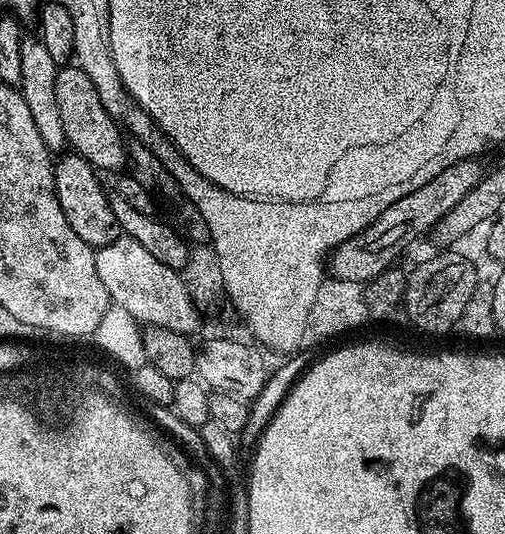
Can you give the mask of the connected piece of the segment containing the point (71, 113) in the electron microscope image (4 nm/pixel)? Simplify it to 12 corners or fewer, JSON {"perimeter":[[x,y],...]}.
{"perimeter":[[61,67],[67,147],[101,173],[129,163],[125,133],[94,82]]}

